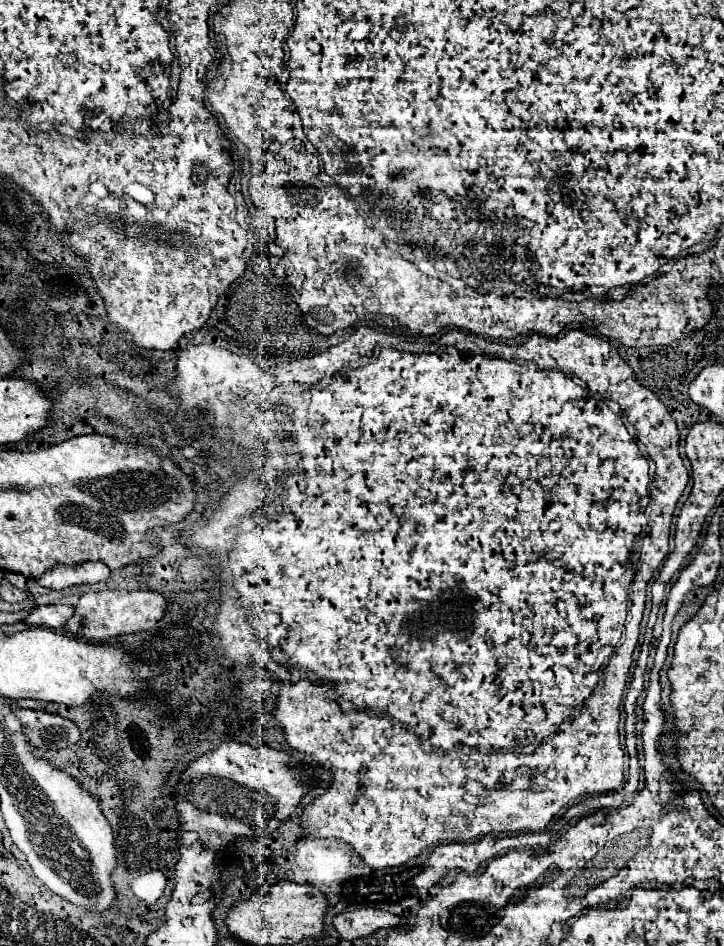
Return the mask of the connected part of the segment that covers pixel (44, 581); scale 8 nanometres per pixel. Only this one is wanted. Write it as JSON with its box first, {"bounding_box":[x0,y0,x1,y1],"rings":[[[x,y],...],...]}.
{"bounding_box":[36,561,110,589],"rings":[[[90,561],[90,563],[74,563],[74,565],[54,565],[52,569],[46,569],[44,575],[36,581],[48,589],[66,589],[72,585],[106,581],[108,577],[110,577],[110,569],[102,561]]]}

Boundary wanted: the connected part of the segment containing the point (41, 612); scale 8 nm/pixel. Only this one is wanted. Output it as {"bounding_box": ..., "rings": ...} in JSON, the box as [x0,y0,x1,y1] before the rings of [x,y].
{"bounding_box":[22,605,74,629],"rings":[[[42,605],[32,609],[22,621],[28,627],[48,627],[48,629],[60,629],[70,617],[74,607],[70,605]]]}

